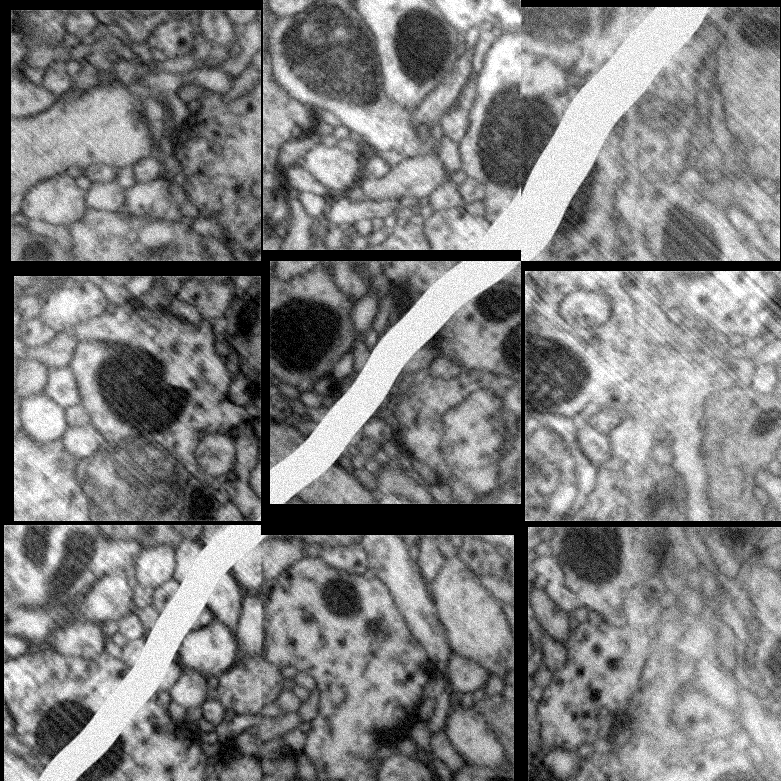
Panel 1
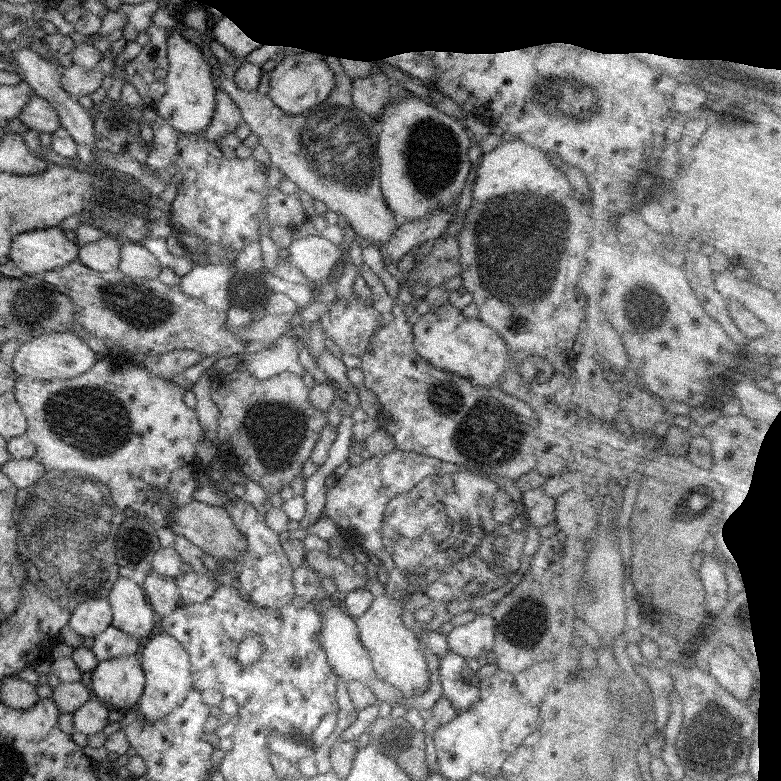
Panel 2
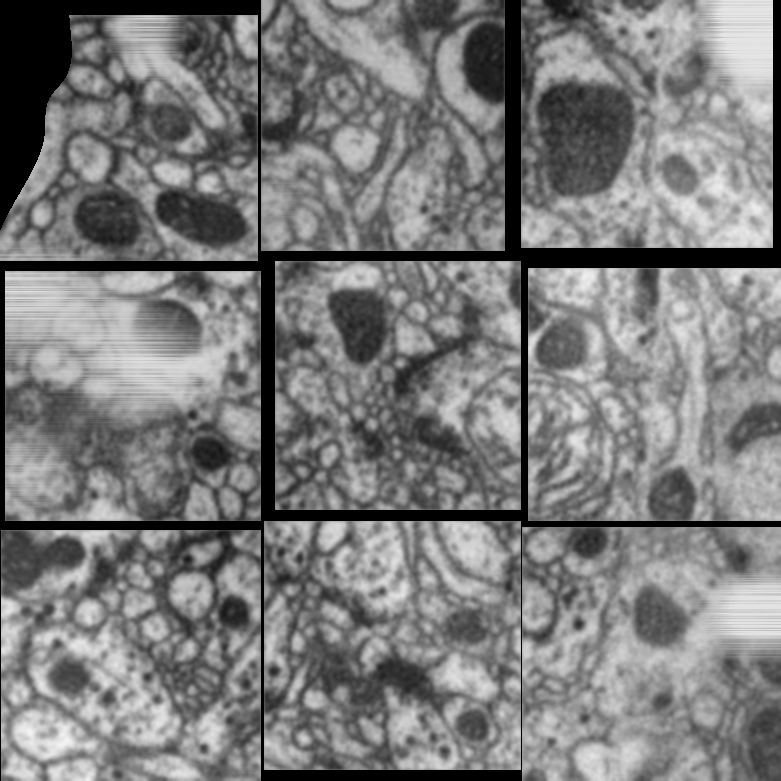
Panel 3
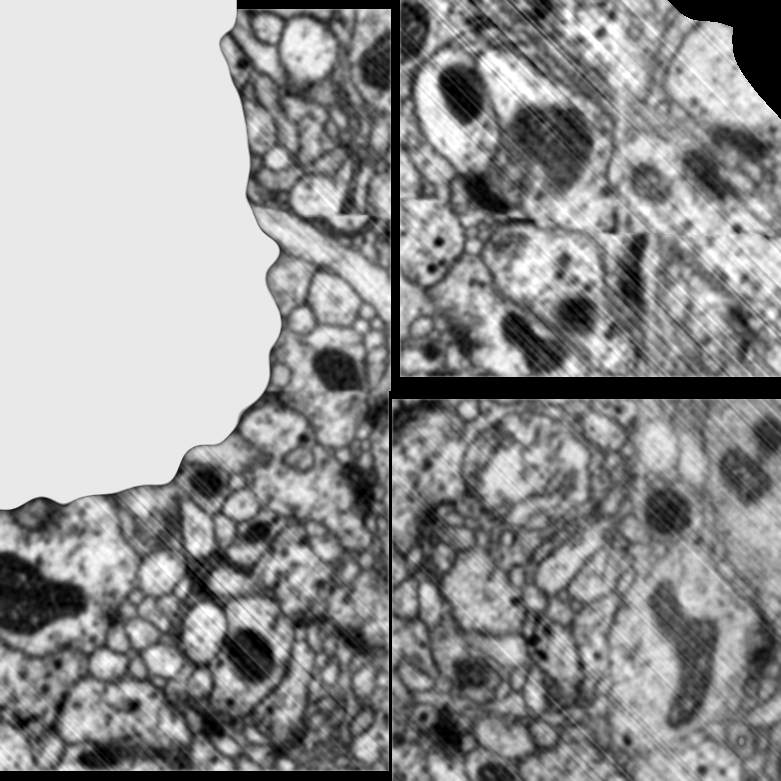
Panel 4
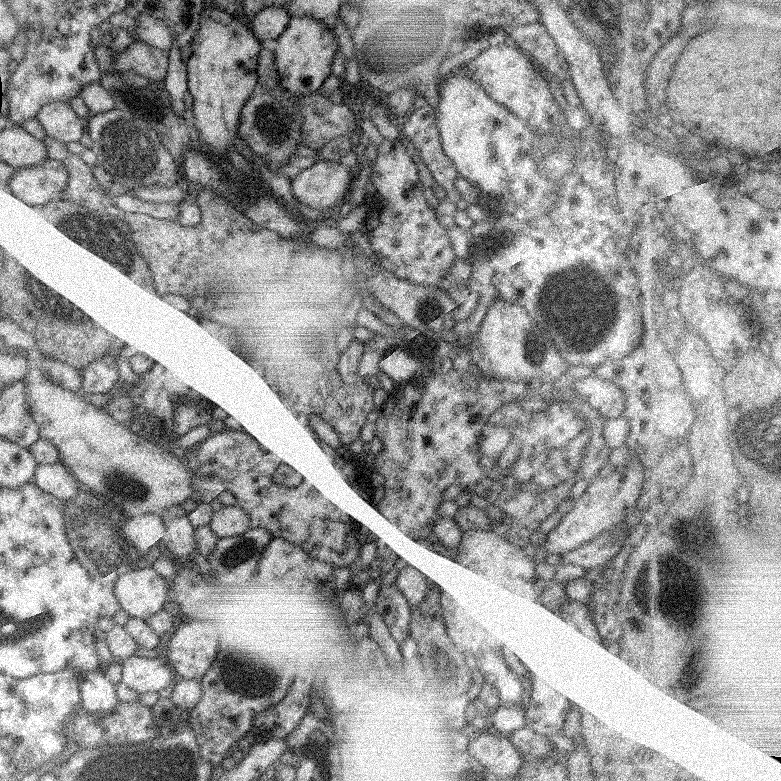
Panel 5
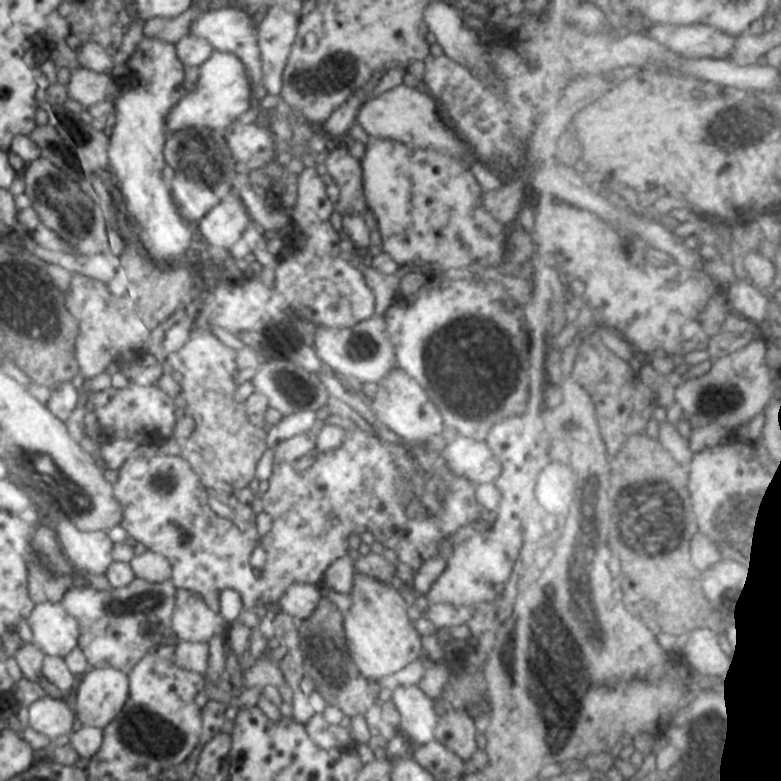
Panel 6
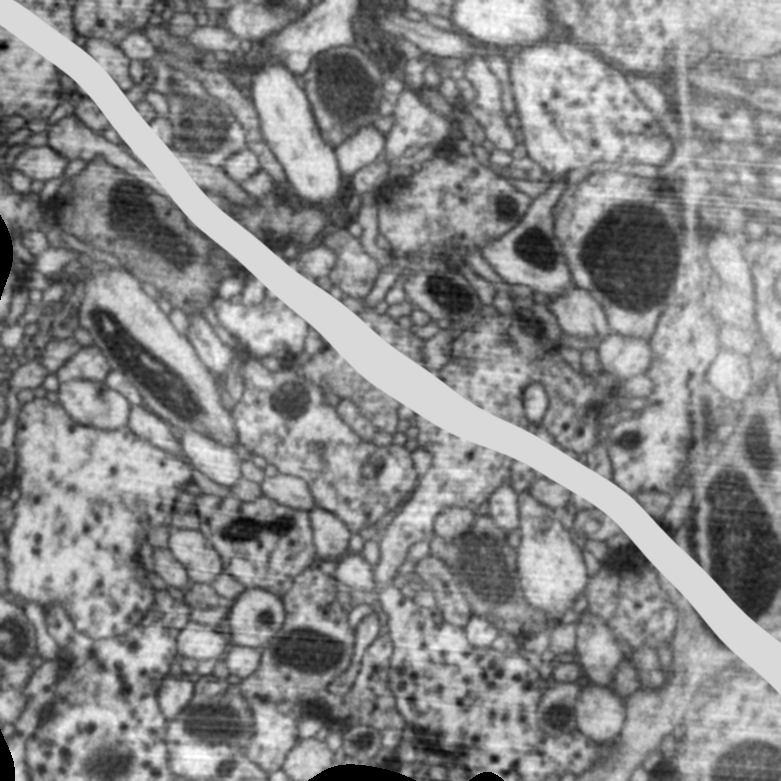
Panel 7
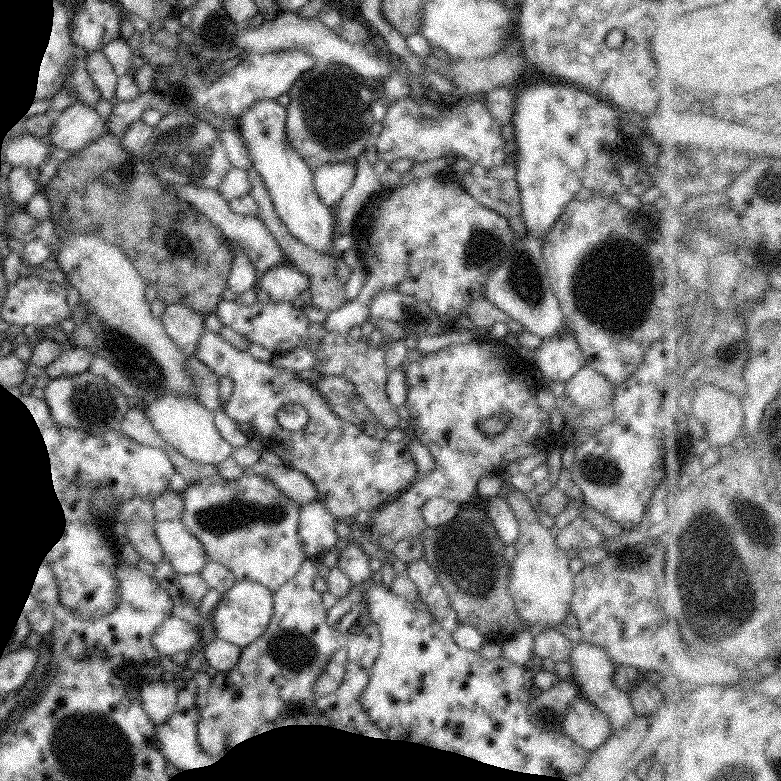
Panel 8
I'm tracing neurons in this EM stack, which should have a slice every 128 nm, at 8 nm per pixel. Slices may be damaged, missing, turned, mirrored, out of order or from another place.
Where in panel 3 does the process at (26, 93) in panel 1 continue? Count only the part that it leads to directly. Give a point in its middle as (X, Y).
(87, 80)

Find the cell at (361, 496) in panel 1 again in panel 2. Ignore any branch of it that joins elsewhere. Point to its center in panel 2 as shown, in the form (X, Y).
(211, 528)

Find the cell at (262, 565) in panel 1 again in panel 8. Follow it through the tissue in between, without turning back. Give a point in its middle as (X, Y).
(248, 524)

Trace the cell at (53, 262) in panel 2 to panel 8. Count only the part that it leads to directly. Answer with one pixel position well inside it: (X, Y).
(25, 152)

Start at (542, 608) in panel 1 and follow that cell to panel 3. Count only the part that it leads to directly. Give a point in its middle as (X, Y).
(530, 600)

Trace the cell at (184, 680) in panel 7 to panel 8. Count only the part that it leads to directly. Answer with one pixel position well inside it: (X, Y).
(160, 699)

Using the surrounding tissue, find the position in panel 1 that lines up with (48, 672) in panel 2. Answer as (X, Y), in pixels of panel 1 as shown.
(117, 629)

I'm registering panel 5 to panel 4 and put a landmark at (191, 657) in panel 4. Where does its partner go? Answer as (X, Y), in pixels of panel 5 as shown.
(180, 670)

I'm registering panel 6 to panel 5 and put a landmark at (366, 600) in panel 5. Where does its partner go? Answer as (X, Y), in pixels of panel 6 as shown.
(272, 656)

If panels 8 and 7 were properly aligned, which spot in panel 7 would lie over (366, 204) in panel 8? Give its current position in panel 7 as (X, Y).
(385, 183)

